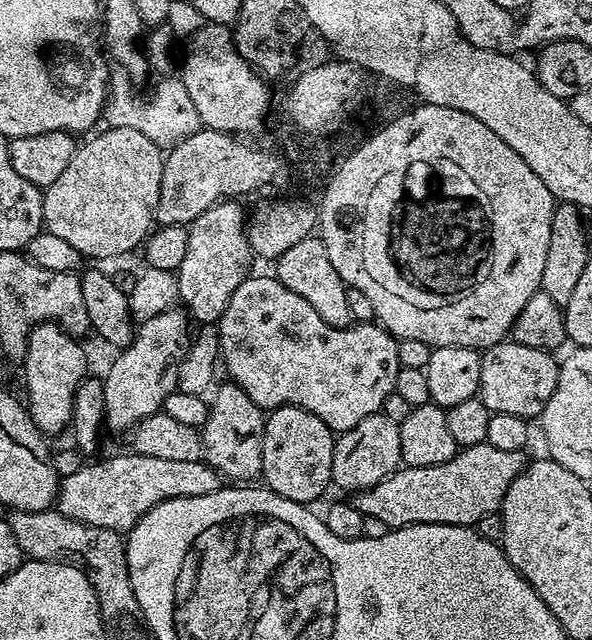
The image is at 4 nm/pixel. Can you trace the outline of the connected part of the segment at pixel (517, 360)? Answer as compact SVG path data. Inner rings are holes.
M504 339L481 353L481 383L477 394L492 413L517 415L524 419L538 418L545 403L557 387L559 361L548 350L525 347L521 343Z

